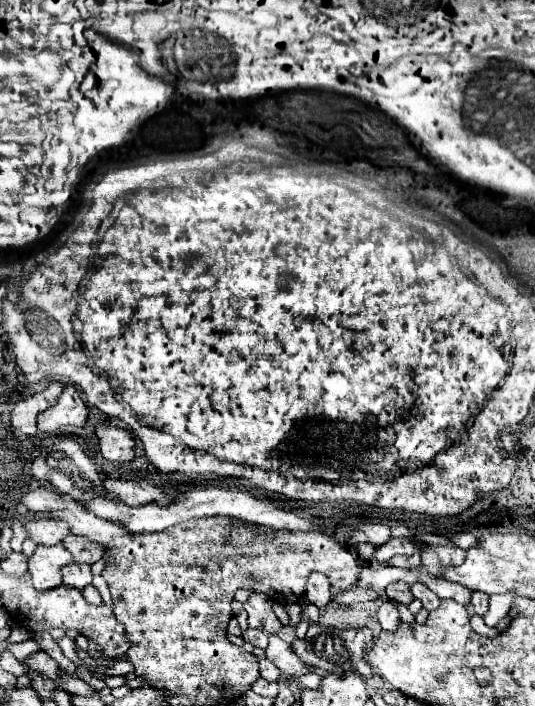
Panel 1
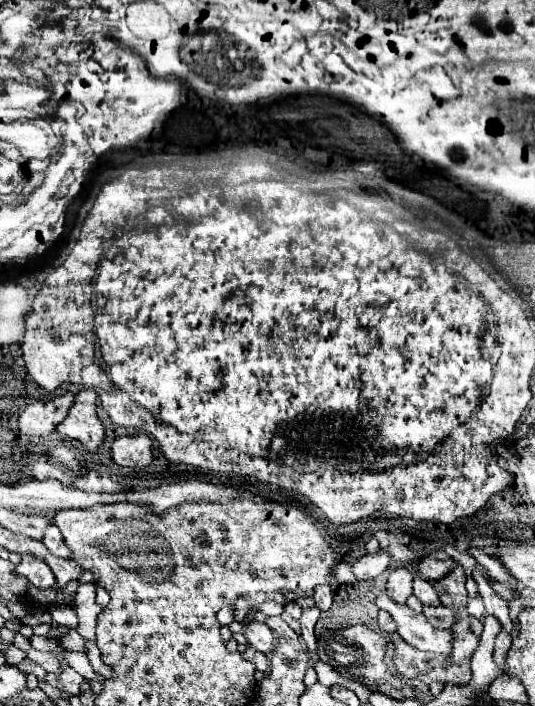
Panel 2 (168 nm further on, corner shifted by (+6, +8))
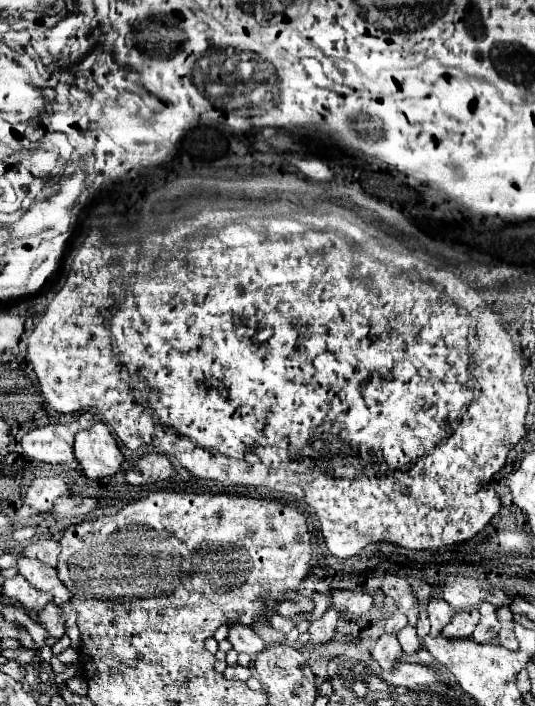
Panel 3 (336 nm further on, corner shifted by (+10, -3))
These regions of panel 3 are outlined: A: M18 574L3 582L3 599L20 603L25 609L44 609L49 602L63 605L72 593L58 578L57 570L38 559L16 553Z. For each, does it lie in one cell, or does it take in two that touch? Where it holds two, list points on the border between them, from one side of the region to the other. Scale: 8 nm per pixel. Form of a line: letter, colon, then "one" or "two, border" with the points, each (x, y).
A: two, border (18, 574), (21, 574), (32, 585), (47, 591), (52, 598), (52, 602)

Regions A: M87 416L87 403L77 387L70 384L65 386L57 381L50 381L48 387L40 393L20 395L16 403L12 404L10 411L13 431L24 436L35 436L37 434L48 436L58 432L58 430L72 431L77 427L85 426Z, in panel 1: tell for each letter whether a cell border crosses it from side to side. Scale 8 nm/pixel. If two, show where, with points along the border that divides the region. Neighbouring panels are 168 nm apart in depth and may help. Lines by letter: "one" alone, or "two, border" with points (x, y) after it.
A: two, border (64, 385), (53, 404), (38, 415), (36, 428), (39, 433)

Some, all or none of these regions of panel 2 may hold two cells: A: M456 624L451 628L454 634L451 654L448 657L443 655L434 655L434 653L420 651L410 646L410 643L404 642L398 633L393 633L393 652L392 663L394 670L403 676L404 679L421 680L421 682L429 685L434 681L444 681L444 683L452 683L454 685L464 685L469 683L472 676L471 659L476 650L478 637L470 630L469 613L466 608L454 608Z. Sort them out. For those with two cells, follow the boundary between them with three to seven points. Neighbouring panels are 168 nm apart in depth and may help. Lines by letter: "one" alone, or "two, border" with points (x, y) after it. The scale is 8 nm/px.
A: one

